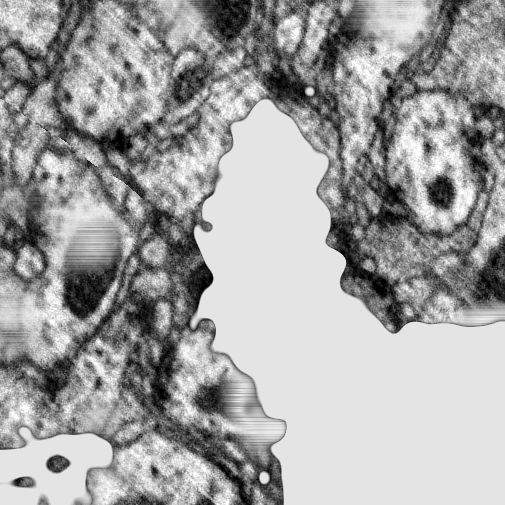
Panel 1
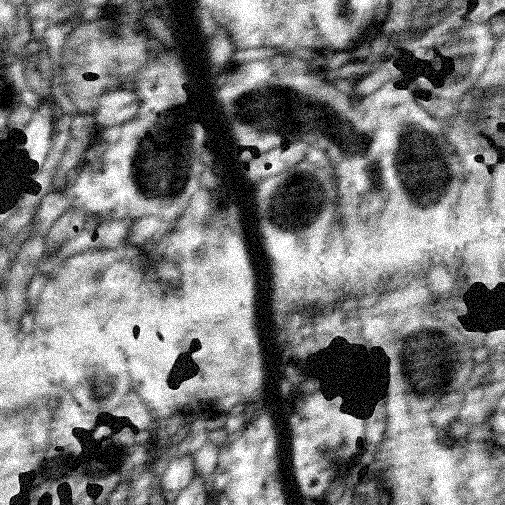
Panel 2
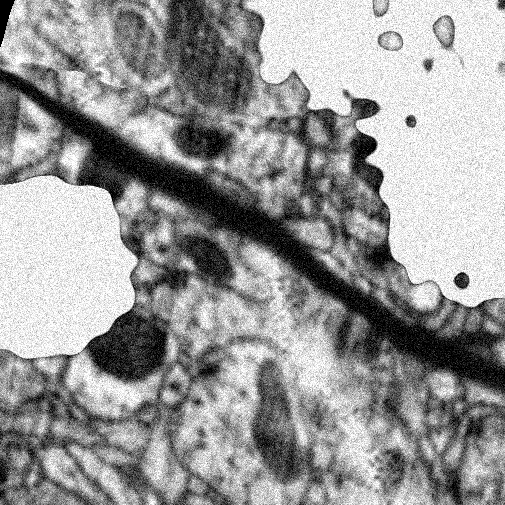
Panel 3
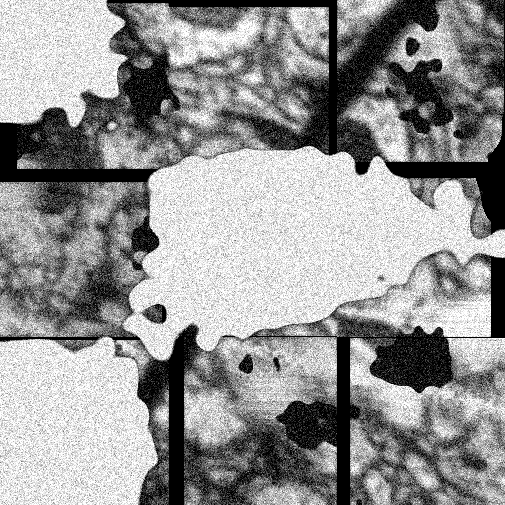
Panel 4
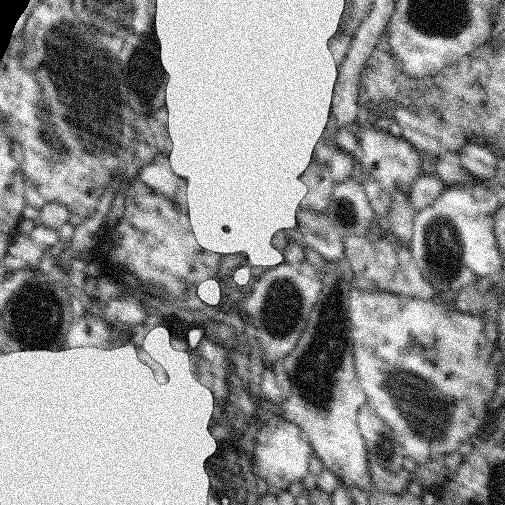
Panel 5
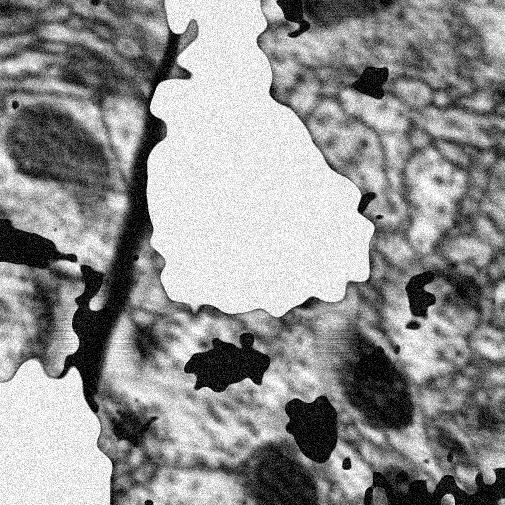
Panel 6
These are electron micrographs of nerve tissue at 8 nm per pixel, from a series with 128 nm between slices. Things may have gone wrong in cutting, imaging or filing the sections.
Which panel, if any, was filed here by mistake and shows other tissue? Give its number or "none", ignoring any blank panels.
none

